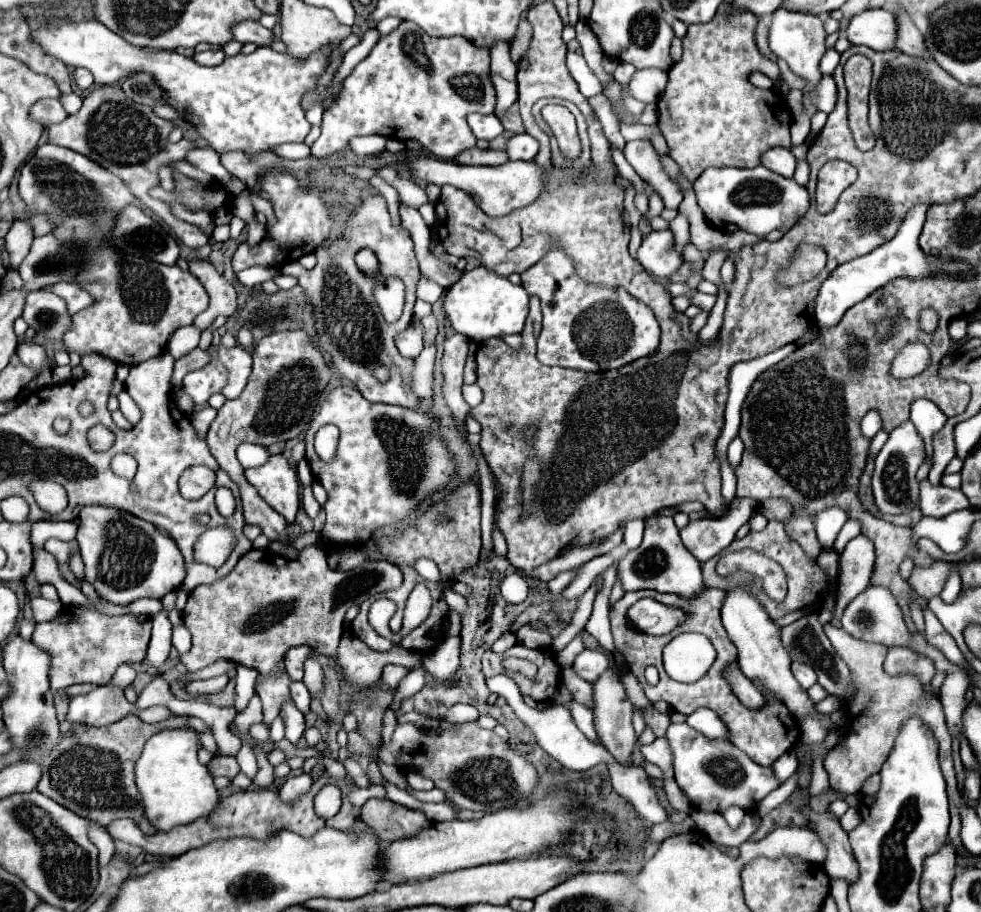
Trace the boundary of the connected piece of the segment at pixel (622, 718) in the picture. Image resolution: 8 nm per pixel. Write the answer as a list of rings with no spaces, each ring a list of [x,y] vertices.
[[[606,670],[604,674],[598,676],[594,682],[594,726],[596,732],[606,746],[606,750],[620,762],[620,764],[630,764],[632,750],[636,746],[636,734],[632,728],[632,702],[626,698],[624,686],[614,670]]]

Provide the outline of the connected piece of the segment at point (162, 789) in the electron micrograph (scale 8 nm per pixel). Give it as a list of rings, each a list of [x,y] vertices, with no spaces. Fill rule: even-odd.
[[[174,728],[154,734],[138,758],[136,784],[142,792],[146,818],[162,832],[208,816],[220,802],[208,768],[198,762],[198,732],[194,728]]]

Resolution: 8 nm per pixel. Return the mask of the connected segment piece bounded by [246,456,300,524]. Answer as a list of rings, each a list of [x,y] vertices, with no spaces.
[[[270,456],[264,466],[246,470],[248,482],[262,494],[262,500],[286,518],[294,522],[300,508],[300,486],[294,468],[284,456]]]

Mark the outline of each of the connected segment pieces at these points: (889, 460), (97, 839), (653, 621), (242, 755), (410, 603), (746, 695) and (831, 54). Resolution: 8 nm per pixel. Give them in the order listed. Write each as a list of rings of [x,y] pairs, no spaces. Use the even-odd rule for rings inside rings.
[[[910,420],[890,432],[888,442],[882,446],[882,450],[876,456],[876,468],[874,468],[874,476],[872,476],[872,490],[874,490],[876,506],[882,512],[908,514],[912,508],[916,508],[920,504],[916,470],[920,468],[924,456],[926,456],[924,442],[918,436],[918,432]]]
[[[92,826],[88,830],[88,836],[90,836],[92,844],[100,850],[100,864],[106,864],[106,860],[110,860],[110,856],[114,856],[114,852],[116,852],[114,840],[102,826]]]
[[[650,598],[638,600],[628,612],[630,622],[640,632],[652,634],[652,636],[664,636],[670,634],[674,628],[686,622],[686,612],[674,606],[666,606],[660,602],[654,602]]]
[[[244,744],[244,746],[240,748],[240,752],[236,754],[236,760],[238,760],[242,772],[244,772],[248,778],[254,778],[254,776],[256,776],[258,766],[256,766],[256,756],[254,756],[254,752],[252,752],[250,746]]]
[[[416,584],[416,588],[412,590],[412,594],[406,600],[406,608],[404,608],[404,624],[400,628],[398,634],[392,634],[396,638],[392,640],[402,640],[402,636],[406,636],[408,632],[412,632],[416,626],[420,626],[432,608],[432,598],[430,592],[426,588],[426,584]],[[400,636],[400,638],[398,638]]]
[[[736,664],[730,666],[730,672],[726,672],[726,676],[730,676],[730,686],[734,688],[734,694],[742,700],[744,706],[748,706],[750,710],[760,710],[766,704],[766,698],[760,694],[760,690],[740,672],[740,668]]]
[[[828,48],[820,60],[820,72],[822,76],[830,76],[834,72],[834,68],[838,66],[840,62],[840,54],[834,50],[834,48]]]

